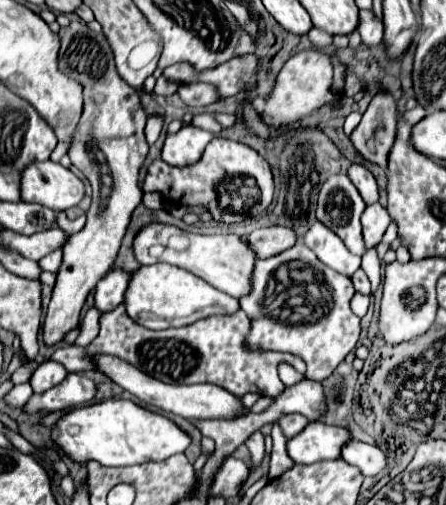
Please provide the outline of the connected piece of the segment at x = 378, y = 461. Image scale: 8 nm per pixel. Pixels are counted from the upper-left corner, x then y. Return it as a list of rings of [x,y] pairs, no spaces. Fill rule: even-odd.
[[[355,439],[343,447],[343,459],[359,467],[365,477],[375,477],[387,467],[387,457],[377,445],[369,445]]]

